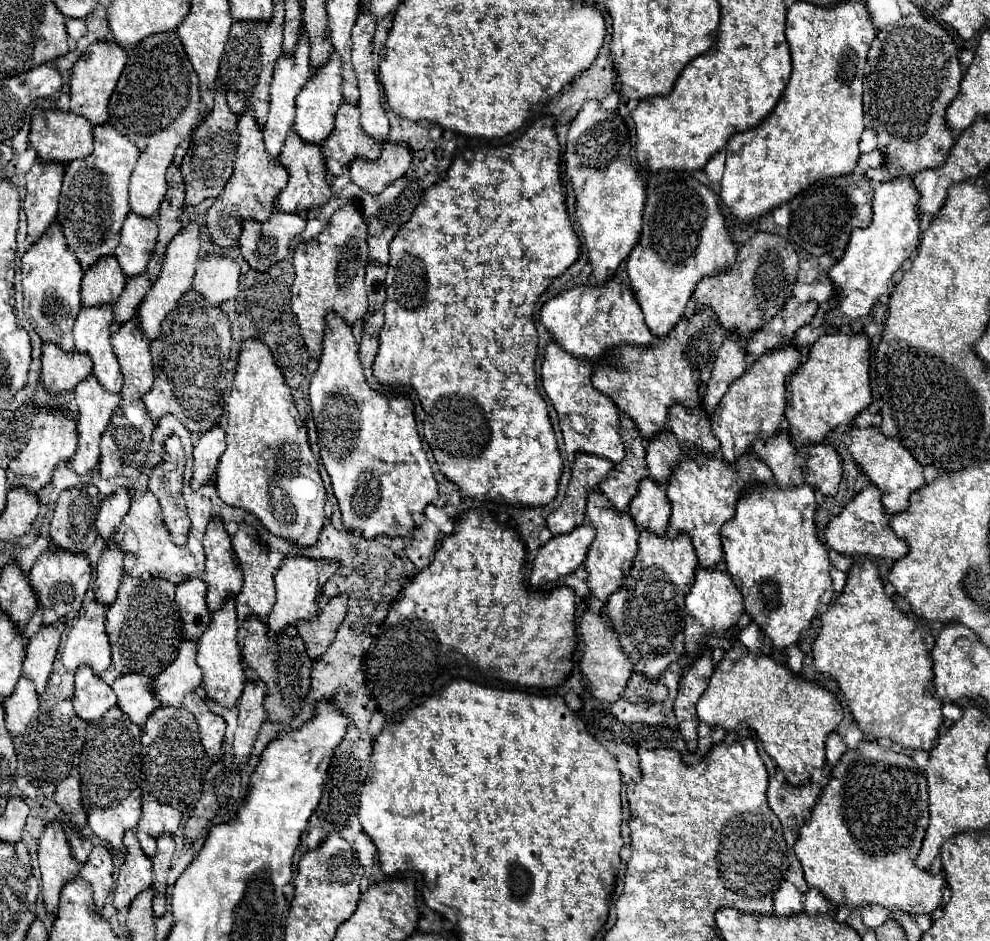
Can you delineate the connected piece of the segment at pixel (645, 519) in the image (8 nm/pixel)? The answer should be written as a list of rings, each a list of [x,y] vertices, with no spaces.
[[[645,478],[639,484],[637,496],[629,504],[629,514],[639,530],[665,536],[671,506],[663,488],[659,488],[659,484],[655,484],[651,478]]]

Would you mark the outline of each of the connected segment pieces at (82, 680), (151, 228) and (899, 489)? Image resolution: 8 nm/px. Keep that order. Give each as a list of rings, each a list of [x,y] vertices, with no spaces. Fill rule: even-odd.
[[[81,666],[75,674],[75,696],[73,708],[81,720],[93,724],[101,716],[117,706],[117,696],[111,686],[107,686],[99,676],[91,672],[89,666]]]
[[[129,214],[121,228],[121,240],[117,246],[117,262],[127,278],[145,272],[151,252],[157,242],[157,222],[153,218],[141,218]]]
[[[851,428],[843,434],[843,444],[851,452],[861,474],[865,474],[869,482],[881,490],[881,502],[887,514],[905,512],[911,492],[925,486],[923,468],[915,462],[915,458],[895,438],[883,436],[877,428]]]

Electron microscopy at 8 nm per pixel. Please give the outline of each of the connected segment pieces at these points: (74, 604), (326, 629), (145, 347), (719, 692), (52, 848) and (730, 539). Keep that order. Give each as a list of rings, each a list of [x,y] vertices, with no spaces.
[[[47,550],[41,554],[35,562],[35,566],[29,572],[31,588],[37,596],[37,604],[43,612],[43,626],[53,624],[57,620],[75,620],[79,616],[83,596],[91,582],[91,566],[85,554],[71,554],[71,552],[55,552]]]
[[[339,594],[331,598],[313,620],[297,624],[297,632],[303,638],[311,660],[317,660],[319,656],[323,656],[323,652],[327,652],[345,616],[347,616],[347,596]]]
[[[137,318],[129,320],[119,328],[117,334],[111,336],[111,346],[117,356],[117,362],[121,366],[123,374],[123,390],[121,390],[121,402],[115,410],[111,424],[105,428],[101,436],[101,462],[99,462],[99,474],[101,478],[117,478],[123,476],[127,480],[137,480],[141,476],[143,464],[149,460],[149,454],[153,452],[153,438],[151,432],[155,430],[153,420],[147,414],[147,408],[143,404],[143,394],[151,390],[153,384],[153,364],[151,364],[151,352],[149,342],[141,334]]]
[[[735,640],[699,698],[697,716],[709,728],[719,726],[725,732],[741,732],[745,724],[783,770],[785,780],[793,786],[803,786],[811,780],[813,770],[825,766],[825,740],[841,724],[843,710],[829,690],[791,674],[785,664],[777,664],[765,654],[749,652]]]
[[[53,820],[45,826],[43,836],[39,838],[39,870],[41,870],[41,894],[45,910],[51,918],[57,916],[59,910],[59,894],[63,886],[79,876],[81,864],[73,860],[65,832],[63,822]]]
[[[811,486],[795,488],[759,488],[745,492],[739,498],[735,518],[725,522],[721,528],[721,542],[725,554],[725,566],[731,578],[737,580],[739,590],[745,600],[745,612],[759,626],[765,638],[773,644],[779,654],[785,654],[789,644],[797,644],[801,632],[811,628],[815,616],[833,598],[833,582],[829,576],[831,562],[827,548],[817,538],[817,528],[813,522],[815,514],[815,490]]]

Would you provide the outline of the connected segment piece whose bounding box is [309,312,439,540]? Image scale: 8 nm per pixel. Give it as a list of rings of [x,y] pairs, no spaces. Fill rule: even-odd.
[[[327,314],[327,326],[323,336],[323,354],[319,358],[319,368],[311,378],[309,400],[313,408],[313,418],[319,434],[321,462],[331,478],[333,494],[339,502],[343,524],[347,530],[361,530],[363,538],[373,540],[375,536],[407,536],[415,530],[413,514],[423,514],[429,504],[437,500],[437,482],[427,456],[421,446],[421,438],[415,428],[413,402],[409,398],[385,398],[375,394],[363,376],[361,362],[357,356],[357,346],[351,328],[337,314]]]

